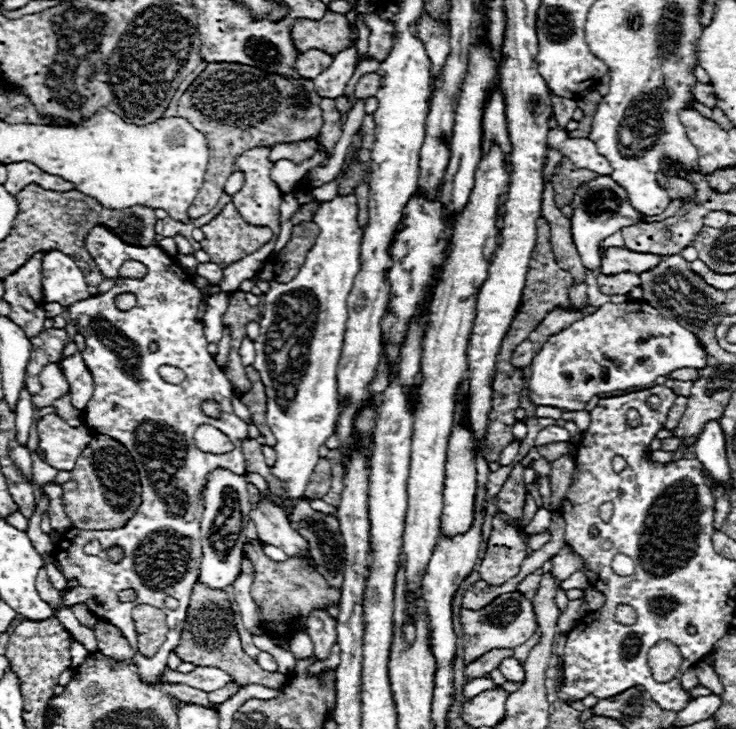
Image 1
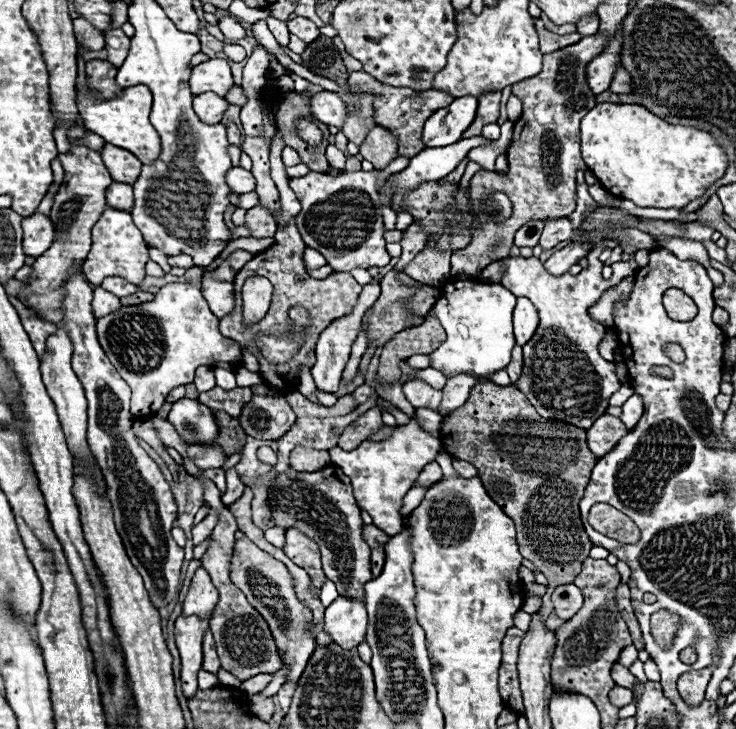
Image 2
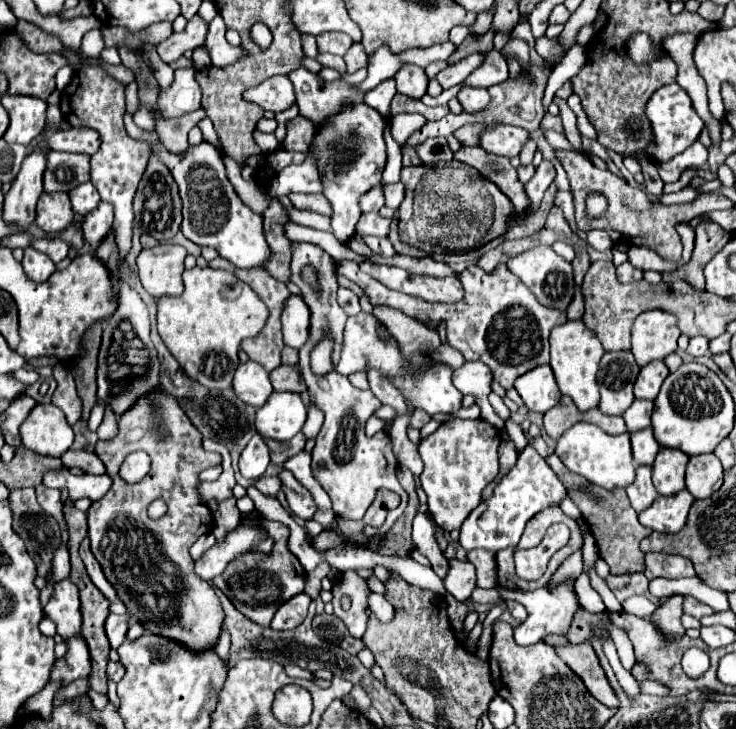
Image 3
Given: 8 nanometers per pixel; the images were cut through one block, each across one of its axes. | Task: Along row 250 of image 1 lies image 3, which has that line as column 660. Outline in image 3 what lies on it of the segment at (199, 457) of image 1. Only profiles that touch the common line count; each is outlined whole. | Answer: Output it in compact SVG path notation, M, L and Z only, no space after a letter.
M668 84L666 88L654 92L652 102L646 104L646 118L650 120L650 128L652 128L652 140L646 146L646 152L658 164L672 160L676 154L692 146L704 128L704 122L696 114L690 96L678 84Z

